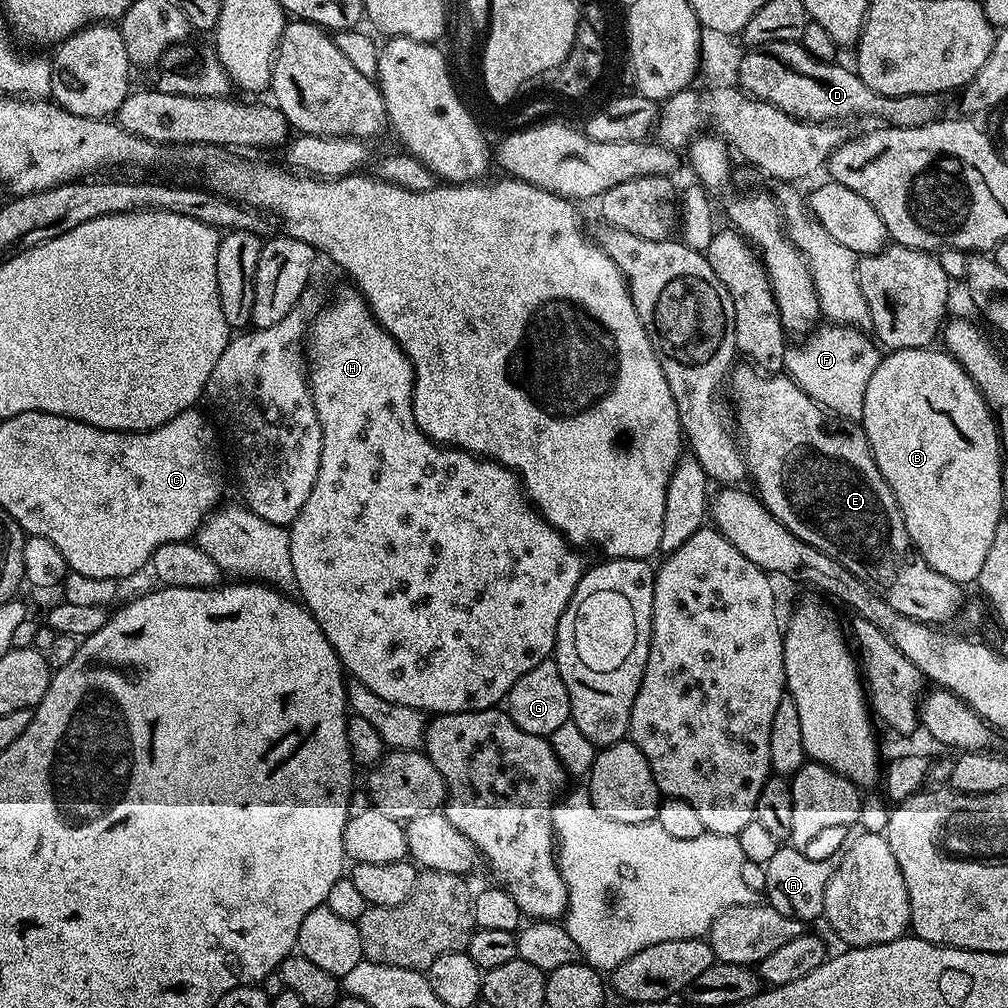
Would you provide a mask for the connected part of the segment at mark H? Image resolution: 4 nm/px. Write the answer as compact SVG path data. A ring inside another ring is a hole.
M347 287L337 290L336 297L333 298L329 308L328 305L321 307L306 333L306 375L308 389L312 391L314 410L318 414L318 422L322 426L322 458L318 466L318 478L314 482L314 490L310 490L310 498L306 498L306 506L302 506L298 518L294 518L294 522L290 525L290 562L294 562L295 591L304 607L308 609L309 614L318 622L322 634L326 634L326 638L336 652L336 657L339 658L345 673L355 683L374 690L374 694L378 694L378 698L386 698L386 702L398 702L402 706L419 708L425 714L477 712L483 708L495 708L507 697L514 682L518 682L518 678L522 678L522 674L526 674L526 670L534 670L534 666L538 666L538 662L547 660L553 655L556 635L558 634L558 622L562 618L578 582L584 577L586 563L584 564L583 558L580 557L583 555L564 539L564 535L557 528L549 526L539 511L533 507L525 493L524 485L521 484L520 478L515 472L511 472L509 468L503 468L494 460L475 456L473 452L464 452L460 448L449 448L443 444L438 444L426 434L422 434L418 422L412 420L412 363L410 358L402 350L400 343L374 318L374 314L364 301L364 295L356 291L355 287Z

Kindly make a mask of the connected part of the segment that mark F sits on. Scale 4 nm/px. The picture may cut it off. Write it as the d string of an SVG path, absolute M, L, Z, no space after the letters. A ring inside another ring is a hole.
M839 322L825 325L825 328L817 327L800 342L805 344L785 351L784 367L793 382L802 386L802 390L806 390L806 394L810 394L810 398L828 409L829 413L845 420L859 421L866 402L866 382L870 382L874 370L878 370L881 349L871 335L863 336L865 333L861 329Z

